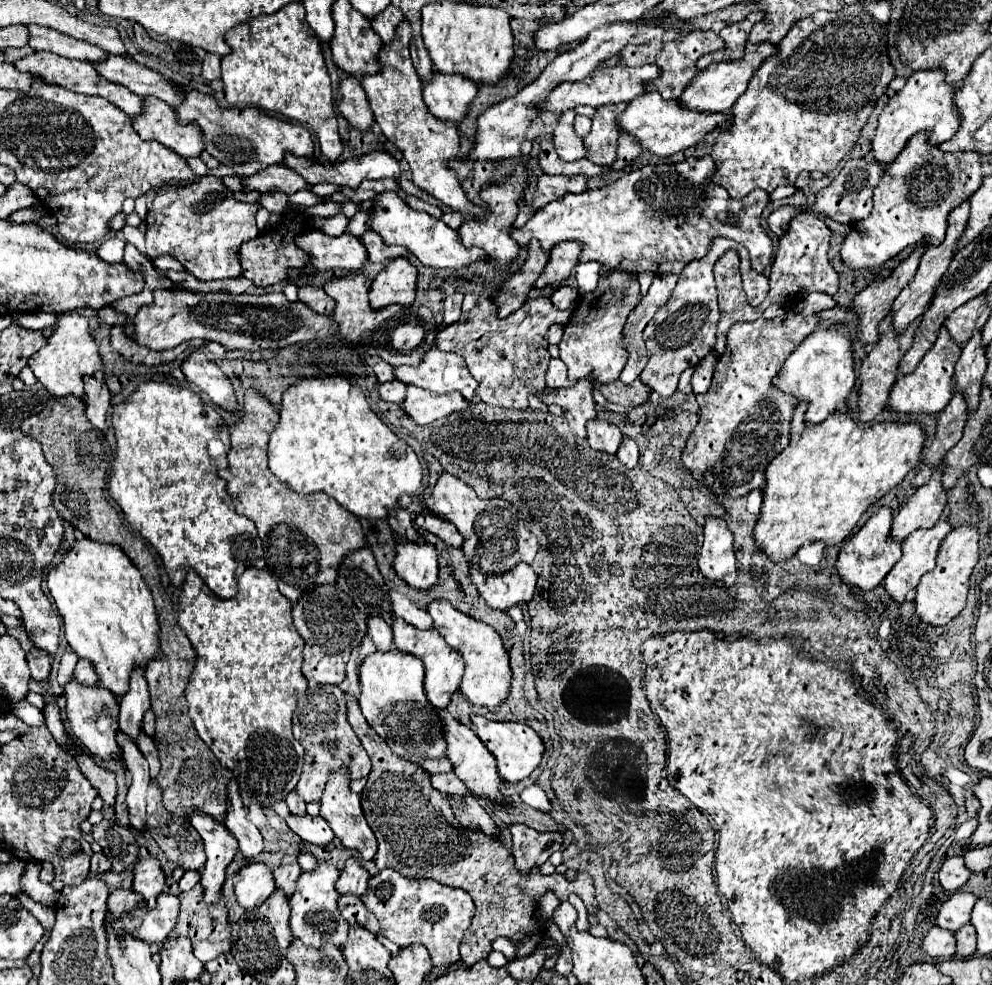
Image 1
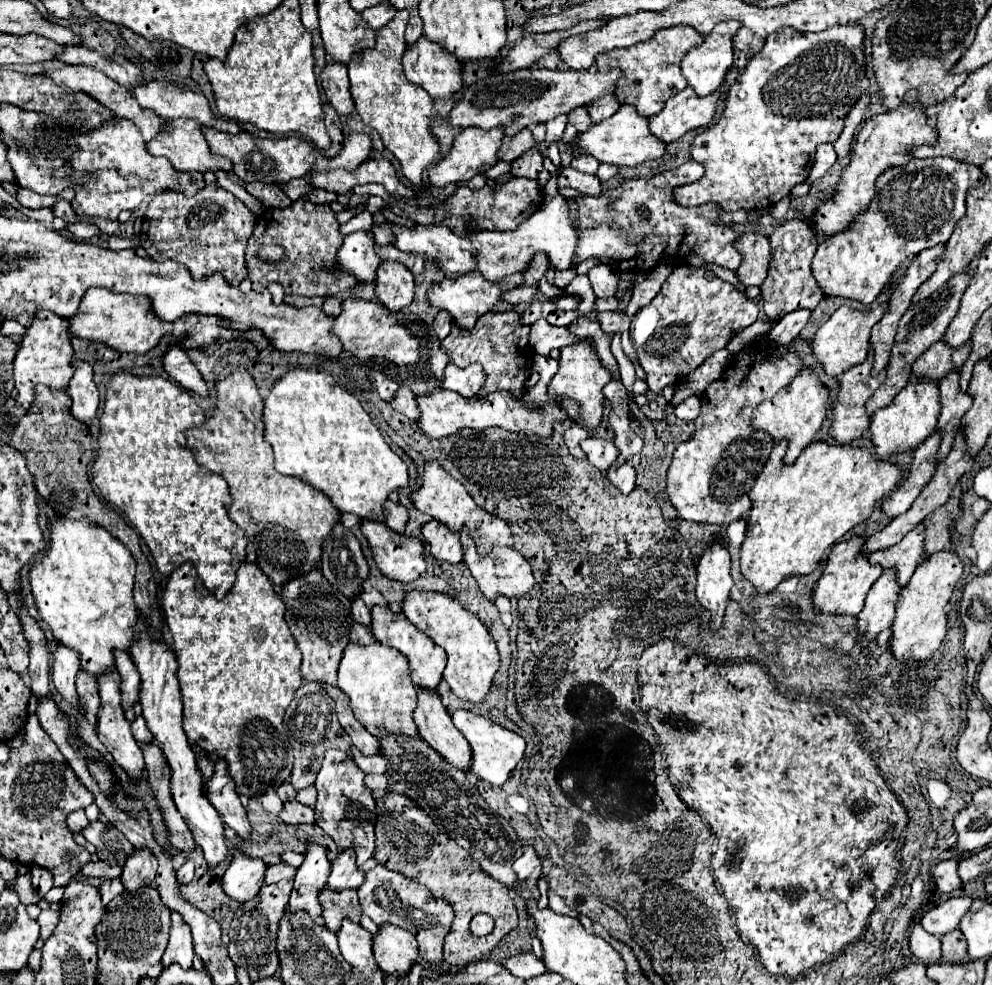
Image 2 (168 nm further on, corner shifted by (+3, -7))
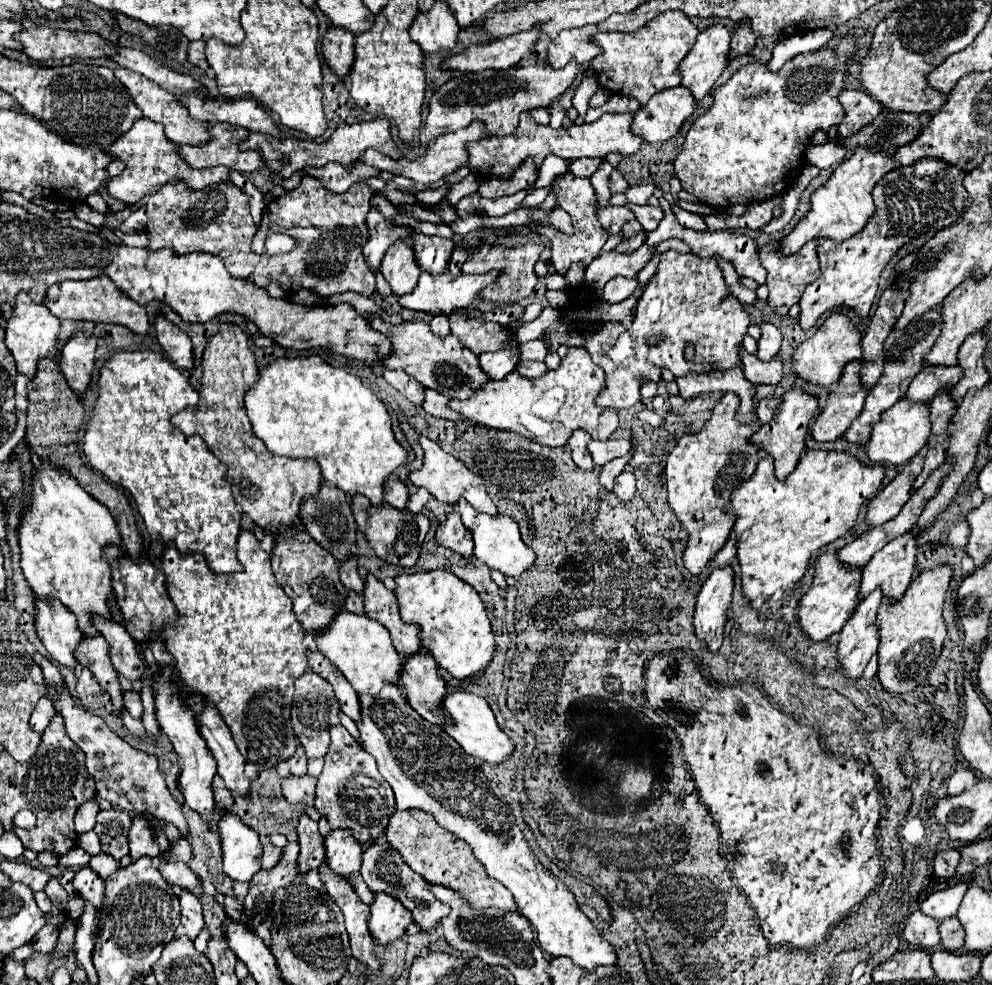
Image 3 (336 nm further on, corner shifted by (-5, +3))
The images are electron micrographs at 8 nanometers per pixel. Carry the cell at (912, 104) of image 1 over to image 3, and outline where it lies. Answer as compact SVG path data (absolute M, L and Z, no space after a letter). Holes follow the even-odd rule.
M858 146L854 154L834 170L830 180L812 194L810 212L782 240L782 252L796 252L812 238L830 238L836 242L844 242L854 234L858 234L876 212L872 200L872 188L886 172L890 172L896 166L900 164L896 164L890 152L876 152L872 148Z

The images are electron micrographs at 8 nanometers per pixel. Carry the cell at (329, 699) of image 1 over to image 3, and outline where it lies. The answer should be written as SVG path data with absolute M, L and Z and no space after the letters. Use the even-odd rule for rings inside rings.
M306 670L306 674L300 676L300 680L296 680L296 694L294 694L294 704L292 704L292 726L308 760L326 756L328 744L330 744L328 730L340 724L338 714L340 714L340 702L336 700L336 694L332 686L328 684L328 680L314 674L312 670Z

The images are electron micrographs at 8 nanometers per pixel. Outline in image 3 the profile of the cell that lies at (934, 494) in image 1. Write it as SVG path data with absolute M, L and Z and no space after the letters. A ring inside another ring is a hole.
M912 532L898 536L878 550L862 570L860 596L868 596L874 588L882 588L884 596L900 598L916 572L918 538Z

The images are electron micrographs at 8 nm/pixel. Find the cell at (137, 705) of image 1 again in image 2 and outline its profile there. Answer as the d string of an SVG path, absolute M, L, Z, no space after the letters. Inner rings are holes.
M124 650L114 652L116 660L116 670L120 672L120 696L122 696L122 706L130 708L132 704L138 702L138 692L140 692L140 674L136 666L130 660L130 654Z

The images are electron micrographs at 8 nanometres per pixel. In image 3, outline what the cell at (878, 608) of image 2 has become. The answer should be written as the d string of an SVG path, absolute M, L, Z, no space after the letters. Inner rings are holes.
M876 588L870 596L866 596L860 602L854 616L844 624L840 632L838 660L852 680L856 680L864 672L870 656L878 650L880 628L876 616L880 602L882 592L880 588Z

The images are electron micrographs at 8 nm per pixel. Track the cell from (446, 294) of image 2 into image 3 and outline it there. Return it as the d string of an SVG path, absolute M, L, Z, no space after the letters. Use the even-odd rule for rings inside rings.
M491 270L485 274L450 274L450 272L444 272L444 274L428 274L424 272L416 284L416 288L410 292L410 294L404 294L398 298L398 302L404 306L404 308L410 308L410 310L424 310L424 312L430 312L430 314L452 314L460 308L466 308L474 302L474 298L486 288L486 285L492 283L499 276L499 272Z

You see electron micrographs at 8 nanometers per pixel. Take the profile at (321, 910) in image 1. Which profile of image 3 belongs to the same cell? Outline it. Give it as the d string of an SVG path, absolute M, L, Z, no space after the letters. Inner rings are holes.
M306 814L300 816L298 836L300 836L300 856L298 856L300 874L308 874L310 870L318 870L326 858L324 836L318 832L318 824Z

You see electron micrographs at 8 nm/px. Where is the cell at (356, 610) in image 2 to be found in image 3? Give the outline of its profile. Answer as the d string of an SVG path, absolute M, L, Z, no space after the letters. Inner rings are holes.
M348 560L348 564L340 566L340 580L348 590L354 590L358 594L362 594L364 590L364 580L358 576L358 564L356 560Z

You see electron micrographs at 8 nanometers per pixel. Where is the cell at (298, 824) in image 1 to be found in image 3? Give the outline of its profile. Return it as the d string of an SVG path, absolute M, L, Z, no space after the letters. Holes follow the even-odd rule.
M288 776L282 782L282 794L290 804L306 804L306 806L314 806L314 794L316 794L316 778L312 776Z

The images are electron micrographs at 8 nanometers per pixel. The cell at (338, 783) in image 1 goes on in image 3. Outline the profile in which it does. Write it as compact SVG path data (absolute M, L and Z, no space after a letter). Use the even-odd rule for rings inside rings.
M344 726L330 728L330 748L324 758L324 770L316 786L316 810L328 818L334 830L348 828L360 844L374 844L386 830L394 806L394 792L378 772L376 760L348 734Z

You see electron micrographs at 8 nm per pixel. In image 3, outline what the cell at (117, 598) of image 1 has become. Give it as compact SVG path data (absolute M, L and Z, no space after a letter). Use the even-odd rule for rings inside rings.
M42 462L34 472L32 502L24 512L18 538L20 566L34 594L40 600L60 600L70 612L74 612L84 636L100 636L92 624L92 616L112 620L108 602L114 598L112 566L104 560L104 552L106 546L118 546L122 554L126 552L122 534L110 510L92 498L78 480L72 480L66 472Z

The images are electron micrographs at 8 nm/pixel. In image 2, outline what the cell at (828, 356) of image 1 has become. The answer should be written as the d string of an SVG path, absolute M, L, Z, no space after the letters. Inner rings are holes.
M802 370L790 384L788 388L780 390L772 400L762 402L752 416L752 428L754 430L764 430L770 434L774 440L788 440L788 450L782 458L784 464L792 464L800 452L812 442L814 434L822 428L822 422L826 418L828 410L828 390L824 384L820 384L818 376L812 374L810 370Z

